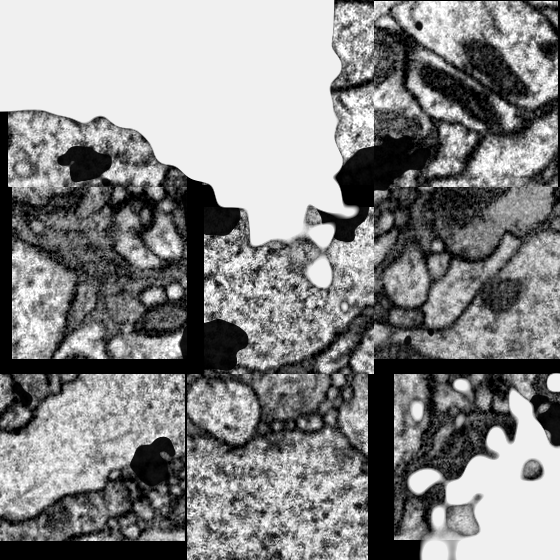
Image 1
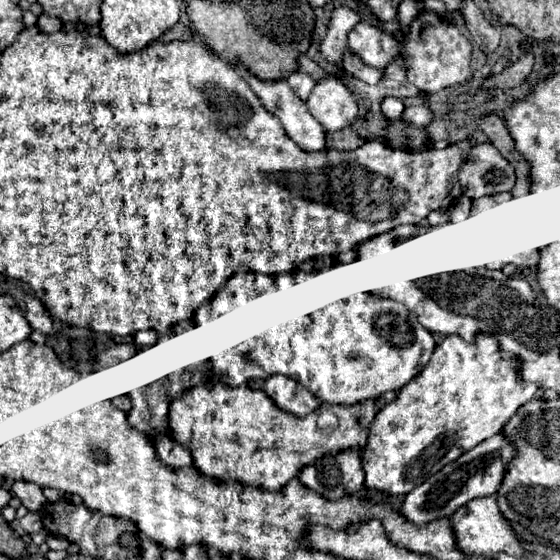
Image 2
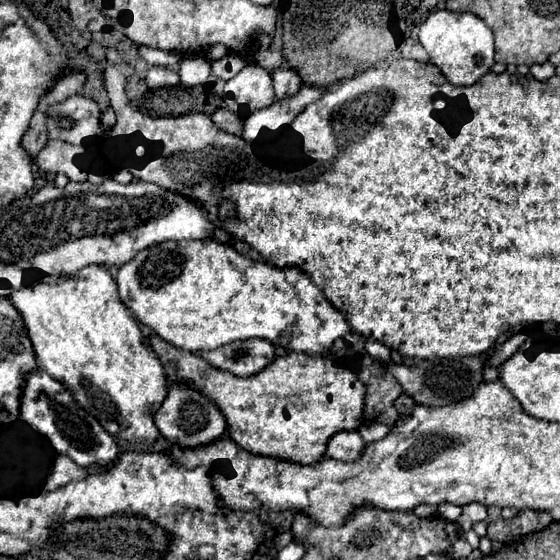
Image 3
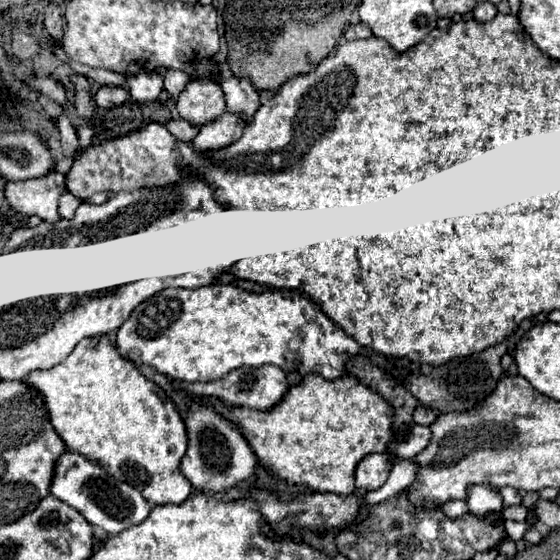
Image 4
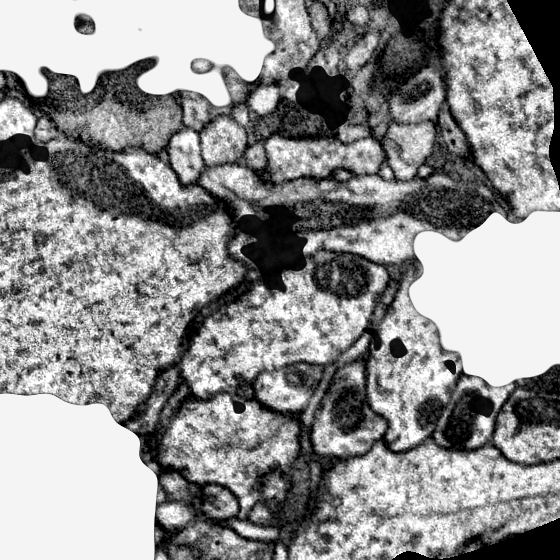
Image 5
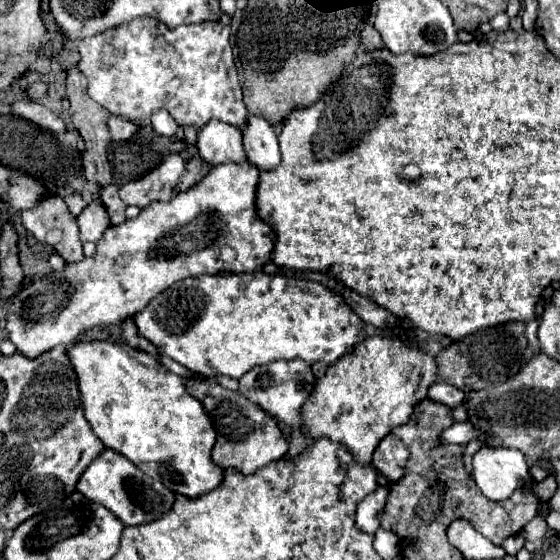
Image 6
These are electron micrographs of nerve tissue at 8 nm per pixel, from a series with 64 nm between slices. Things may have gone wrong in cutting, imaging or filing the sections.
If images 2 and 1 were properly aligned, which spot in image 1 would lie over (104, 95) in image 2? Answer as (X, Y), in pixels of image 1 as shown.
(255, 483)

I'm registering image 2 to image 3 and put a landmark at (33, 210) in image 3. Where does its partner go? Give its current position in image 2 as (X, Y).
(531, 305)

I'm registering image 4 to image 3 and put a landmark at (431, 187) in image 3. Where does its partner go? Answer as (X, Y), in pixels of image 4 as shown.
(399, 158)

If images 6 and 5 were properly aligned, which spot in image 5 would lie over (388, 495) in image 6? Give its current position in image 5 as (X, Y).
(242, 538)

